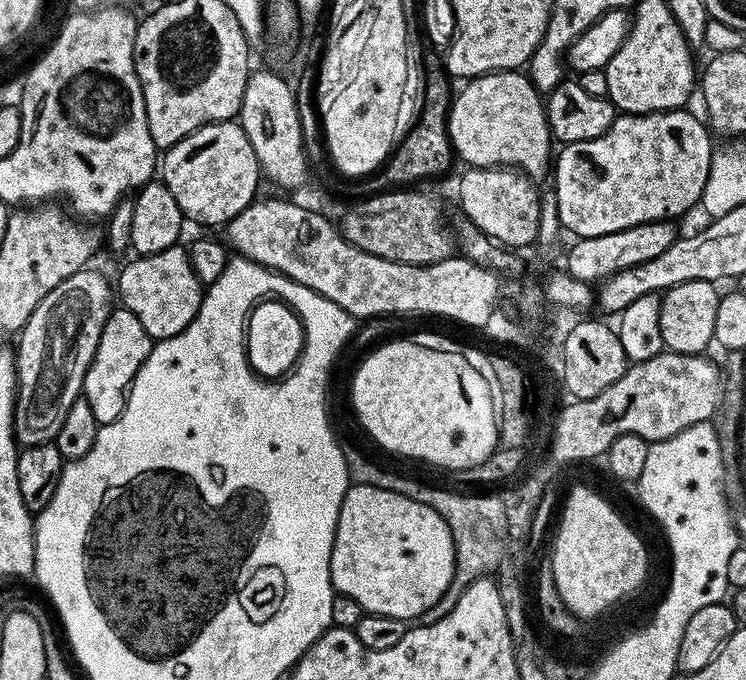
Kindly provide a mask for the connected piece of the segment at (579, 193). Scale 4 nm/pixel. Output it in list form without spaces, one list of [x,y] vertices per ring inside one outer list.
[[[688,111],[647,112],[637,116],[620,114],[606,134],[590,138],[590,142],[563,145],[554,160],[554,187],[561,225],[567,231],[569,228],[576,238],[601,236],[630,226],[652,224],[655,220],[671,221],[676,218],[672,216],[680,216],[692,207],[695,209],[710,174],[714,143],[708,137],[705,121]]]

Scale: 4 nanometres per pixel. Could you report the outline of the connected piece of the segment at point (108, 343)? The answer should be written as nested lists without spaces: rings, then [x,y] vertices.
[[[113,307],[106,318],[106,326],[102,326],[102,334],[98,338],[98,350],[86,370],[82,399],[90,402],[90,410],[94,410],[97,424],[114,422],[122,414],[128,401],[128,389],[146,358],[152,353],[153,338],[146,334],[142,322],[134,318],[134,314],[126,307]]]

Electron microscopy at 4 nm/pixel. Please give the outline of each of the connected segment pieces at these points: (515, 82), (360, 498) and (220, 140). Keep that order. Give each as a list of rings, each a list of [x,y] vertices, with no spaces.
[[[523,71],[488,72],[485,76],[474,76],[464,89],[455,93],[452,109],[448,111],[448,133],[457,157],[473,168],[511,168],[519,170],[529,178],[549,175],[554,160],[554,141],[548,129],[544,113],[545,101]]]
[[[365,484],[349,487],[330,554],[332,587],[339,595],[354,598],[365,613],[412,622],[446,594],[455,573],[454,542],[438,510],[394,490]]]
[[[231,120],[214,122],[194,130],[186,138],[182,138],[173,148],[167,149],[162,156],[163,184],[174,194],[174,202],[178,202],[178,210],[182,210],[185,221],[196,224],[217,224],[223,226],[232,220],[246,206],[257,199],[256,187],[262,181],[260,163],[254,154],[254,146],[250,146],[250,138],[241,130],[239,123]]]

